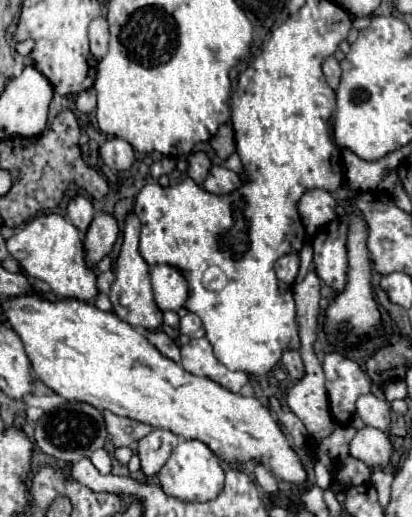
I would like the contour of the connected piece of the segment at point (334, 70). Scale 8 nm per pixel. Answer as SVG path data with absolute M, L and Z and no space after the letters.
M331 56L331 58L327 58L327 60L323 62L323 74L325 74L325 78L327 78L327 84L329 84L333 90L337 90L337 88L339 88L339 78L341 78L341 66L339 66L339 62L335 60L335 56Z

